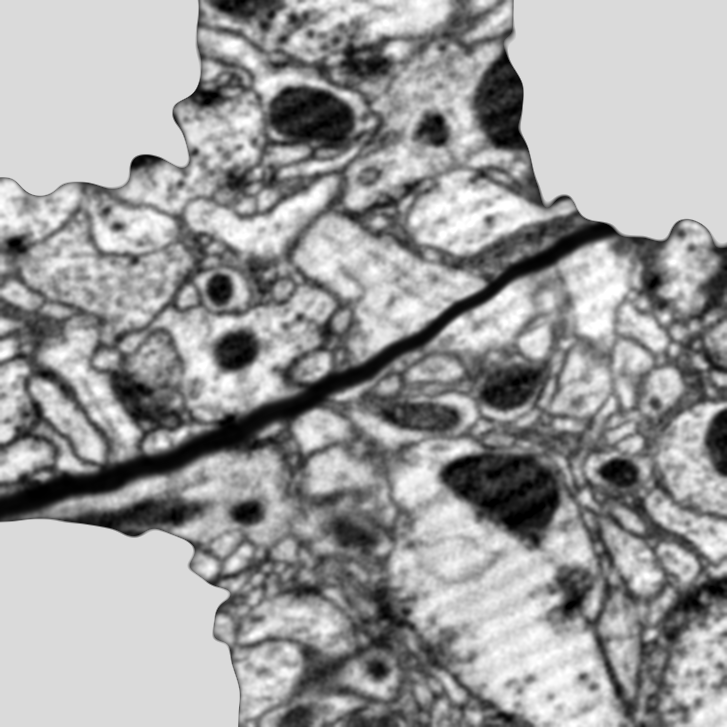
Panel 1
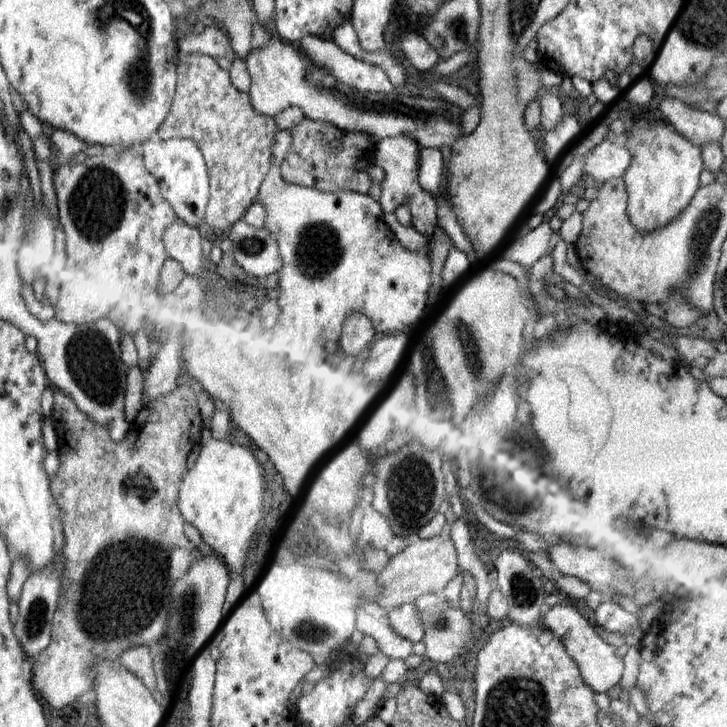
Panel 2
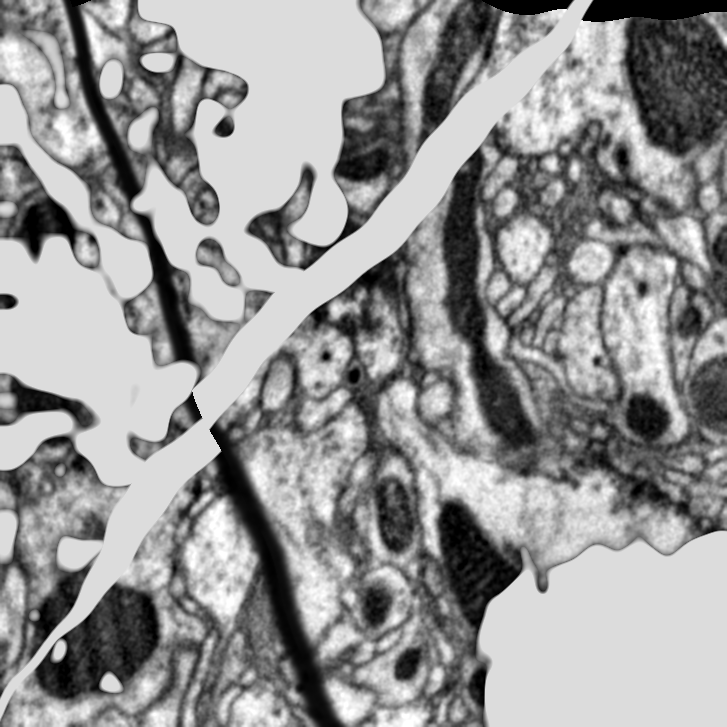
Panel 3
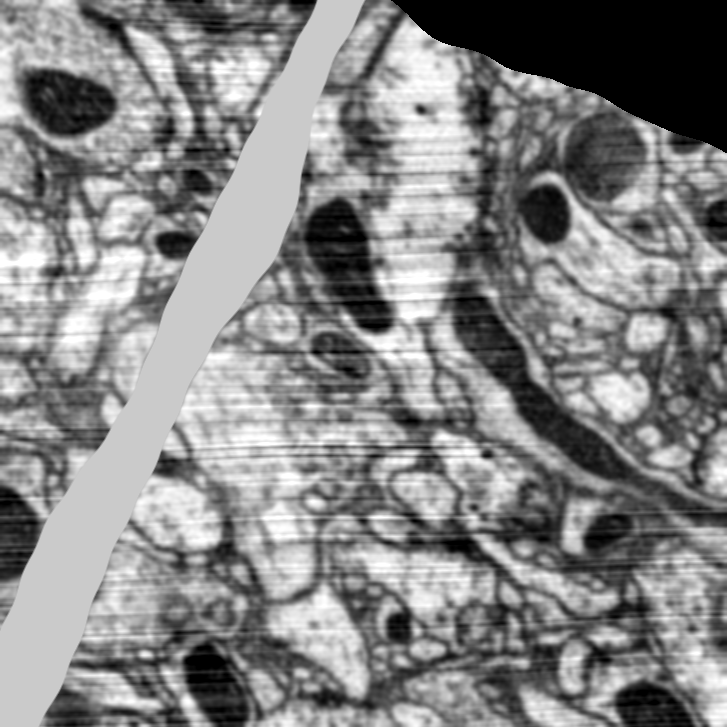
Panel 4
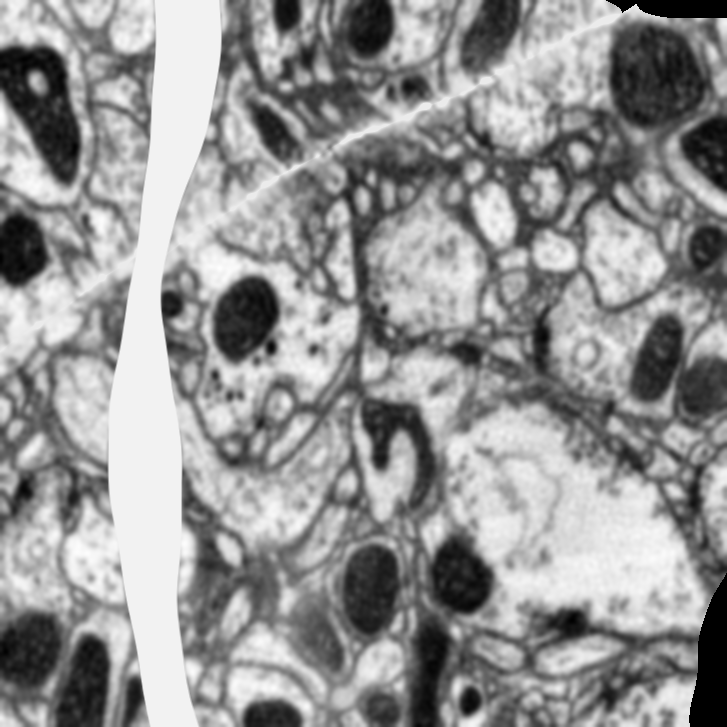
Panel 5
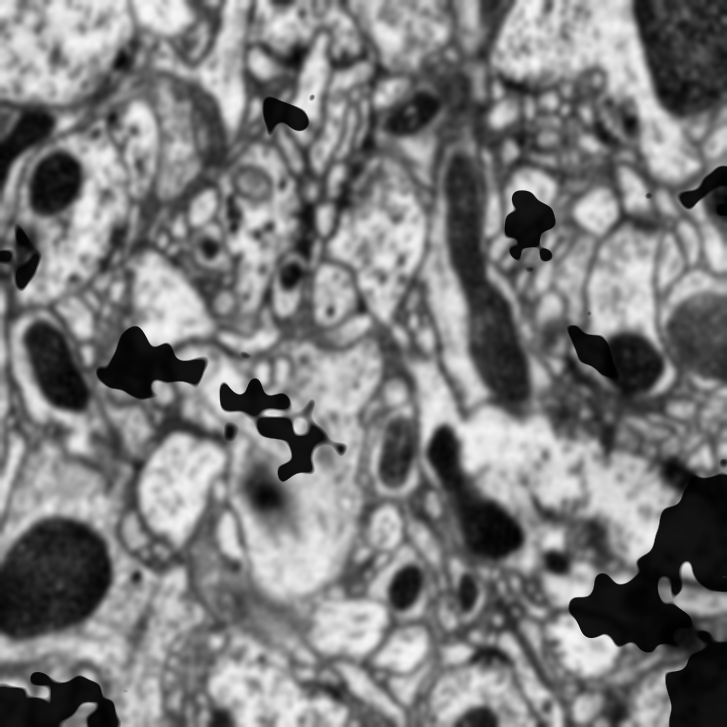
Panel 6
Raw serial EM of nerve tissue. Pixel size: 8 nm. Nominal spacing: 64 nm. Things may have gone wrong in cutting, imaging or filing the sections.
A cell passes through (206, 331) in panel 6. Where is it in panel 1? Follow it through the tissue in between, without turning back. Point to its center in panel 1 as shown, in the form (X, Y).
(270, 236)

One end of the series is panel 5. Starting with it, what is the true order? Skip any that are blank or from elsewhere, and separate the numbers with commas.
5, 2, 1, 3, 4, 6

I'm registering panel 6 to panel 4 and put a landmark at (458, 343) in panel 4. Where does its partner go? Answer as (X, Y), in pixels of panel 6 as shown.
(472, 363)

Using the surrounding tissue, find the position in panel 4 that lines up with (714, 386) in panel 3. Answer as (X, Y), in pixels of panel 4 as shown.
(600, 174)

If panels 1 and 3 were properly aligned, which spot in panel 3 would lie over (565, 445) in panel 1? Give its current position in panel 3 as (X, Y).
(448, 650)

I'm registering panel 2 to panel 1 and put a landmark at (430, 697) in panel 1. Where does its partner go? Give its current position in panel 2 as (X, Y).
(712, 355)

